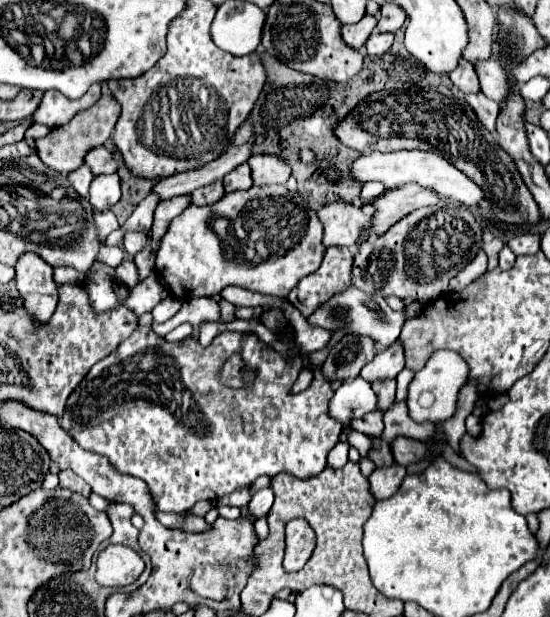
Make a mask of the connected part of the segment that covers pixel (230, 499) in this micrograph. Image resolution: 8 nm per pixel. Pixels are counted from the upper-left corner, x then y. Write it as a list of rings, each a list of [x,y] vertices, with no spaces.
[[[248,487],[246,489],[238,489],[230,495],[224,495],[218,505],[232,505],[232,507],[246,507],[250,501],[250,493],[248,493]]]

